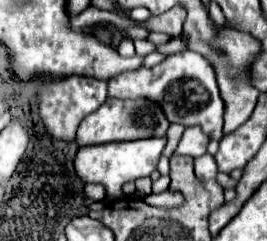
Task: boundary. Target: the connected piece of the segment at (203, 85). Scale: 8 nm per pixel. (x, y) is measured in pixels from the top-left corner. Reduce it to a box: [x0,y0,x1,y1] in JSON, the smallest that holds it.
[107,50,225,140]

